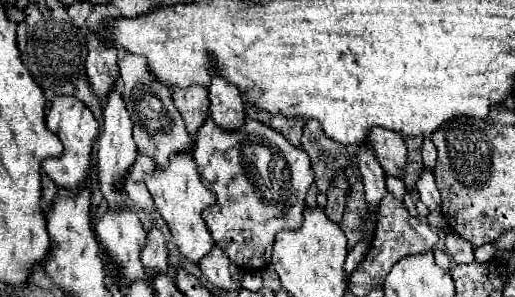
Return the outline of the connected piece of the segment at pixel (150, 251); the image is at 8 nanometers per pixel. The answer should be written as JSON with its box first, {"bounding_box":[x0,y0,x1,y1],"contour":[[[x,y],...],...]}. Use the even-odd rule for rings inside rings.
{"bounding_box":[141,228,167,274],"contour":[[[151,228],[147,232],[147,242],[141,250],[141,262],[147,270],[147,274],[161,274],[167,272],[167,246],[165,246],[165,238],[157,228]]]}

